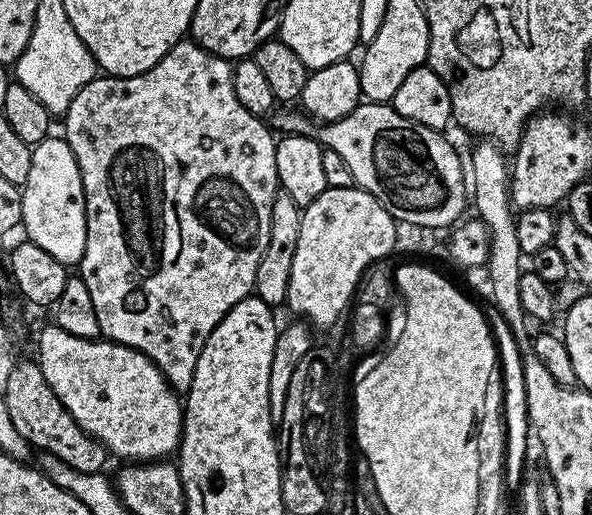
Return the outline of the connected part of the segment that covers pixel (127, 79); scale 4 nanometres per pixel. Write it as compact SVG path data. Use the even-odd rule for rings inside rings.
M183 38L147 72L135 76L95 75L80 90L80 94L72 98L64 117L64 138L68 146L72 146L72 154L76 154L86 199L86 245L80 275L84 286L88 286L92 306L96 306L96 322L100 322L100 333L107 340L115 340L118 344L135 348L137 352L144 354L159 368L166 383L179 394L190 391L192 378L196 374L196 362L212 330L216 330L216 326L226 317L228 310L236 306L236 302L253 293L256 266L260 266L260 258L264 258L264 250L268 246L272 202L280 191L276 174L275 133L263 117L248 114L248 110L240 106L236 99L236 90L232 90L233 73L231 61L204 50L193 39Z

